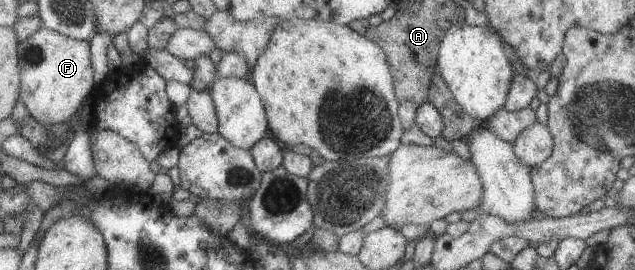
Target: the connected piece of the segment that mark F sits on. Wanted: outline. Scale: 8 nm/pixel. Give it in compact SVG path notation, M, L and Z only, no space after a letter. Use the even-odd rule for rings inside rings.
M40 28L18 44L20 65L20 98L30 115L43 126L70 122L86 97L97 91L91 62L90 42Z

